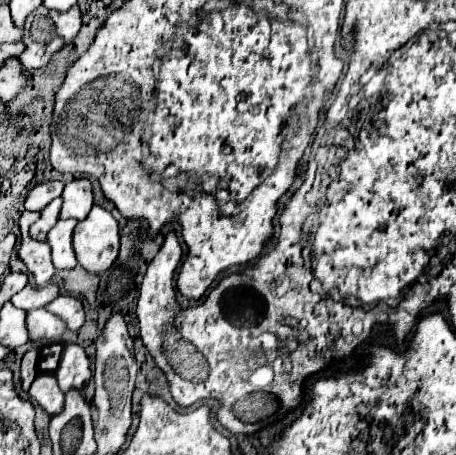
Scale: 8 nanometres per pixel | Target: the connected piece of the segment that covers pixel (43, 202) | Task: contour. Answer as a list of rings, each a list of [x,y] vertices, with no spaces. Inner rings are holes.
[[[43,182],[43,184],[37,184],[37,186],[27,194],[25,208],[27,208],[27,210],[37,210],[37,212],[41,212],[51,200],[55,200],[55,198],[59,198],[59,196],[63,194],[63,188],[65,188],[63,182]]]

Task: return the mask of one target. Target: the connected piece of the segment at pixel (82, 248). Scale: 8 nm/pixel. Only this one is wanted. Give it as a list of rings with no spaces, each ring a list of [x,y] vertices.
[[[93,206],[91,214],[75,228],[73,248],[85,270],[107,270],[119,254],[119,224],[113,214],[103,206]]]

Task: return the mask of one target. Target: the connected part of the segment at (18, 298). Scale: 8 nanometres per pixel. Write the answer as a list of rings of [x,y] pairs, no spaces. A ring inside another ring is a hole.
[[[27,284],[19,294],[15,294],[15,296],[11,298],[11,302],[13,302],[17,308],[23,308],[23,310],[35,310],[35,308],[47,306],[47,304],[49,304],[51,300],[55,300],[59,294],[61,294],[61,286],[59,286],[59,284],[47,284],[47,286],[43,286],[43,288]]]

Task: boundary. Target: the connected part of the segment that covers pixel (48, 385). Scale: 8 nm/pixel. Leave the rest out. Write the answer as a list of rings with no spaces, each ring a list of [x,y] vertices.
[[[45,372],[45,374],[39,374],[35,378],[35,382],[31,384],[31,390],[29,390],[29,396],[33,400],[37,400],[43,410],[47,410],[51,416],[59,414],[63,410],[63,392],[59,388],[59,384],[55,382],[55,376]]]

